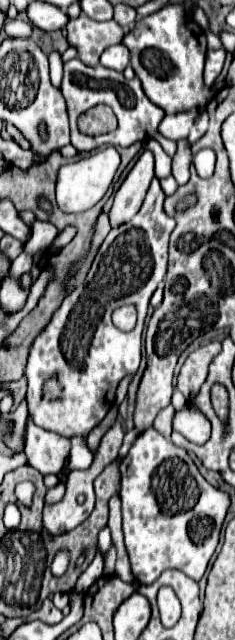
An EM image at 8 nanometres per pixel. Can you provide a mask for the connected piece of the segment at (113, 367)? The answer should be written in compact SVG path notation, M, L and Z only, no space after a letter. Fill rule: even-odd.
M154 179L146 199L140 207L140 211L132 217L132 221L122 223L120 227L114 227L104 243L100 245L94 263L86 275L86 283L82 287L76 287L60 305L60 309L54 313L52 321L48 327L36 337L28 365L26 365L26 377L28 377L28 413L34 419L38 427L44 427L48 431L56 431L64 437L72 435L88 435L108 413L108 409L114 403L114 393L120 383L120 379L126 373L134 373L140 365L142 357L142 329L144 329L144 319L148 311L150 297L154 295L158 283L164 279L168 267L168 244L172 229L174 229L174 219L170 219L164 211L164 191L160 187L160 181ZM134 303L138 307L138 323L130 333L120 331L114 327L110 315L116 307ZM52 375L60 375L60 385L62 385L62 395L60 399L44 399L40 391L44 391L44 383L52 379Z

